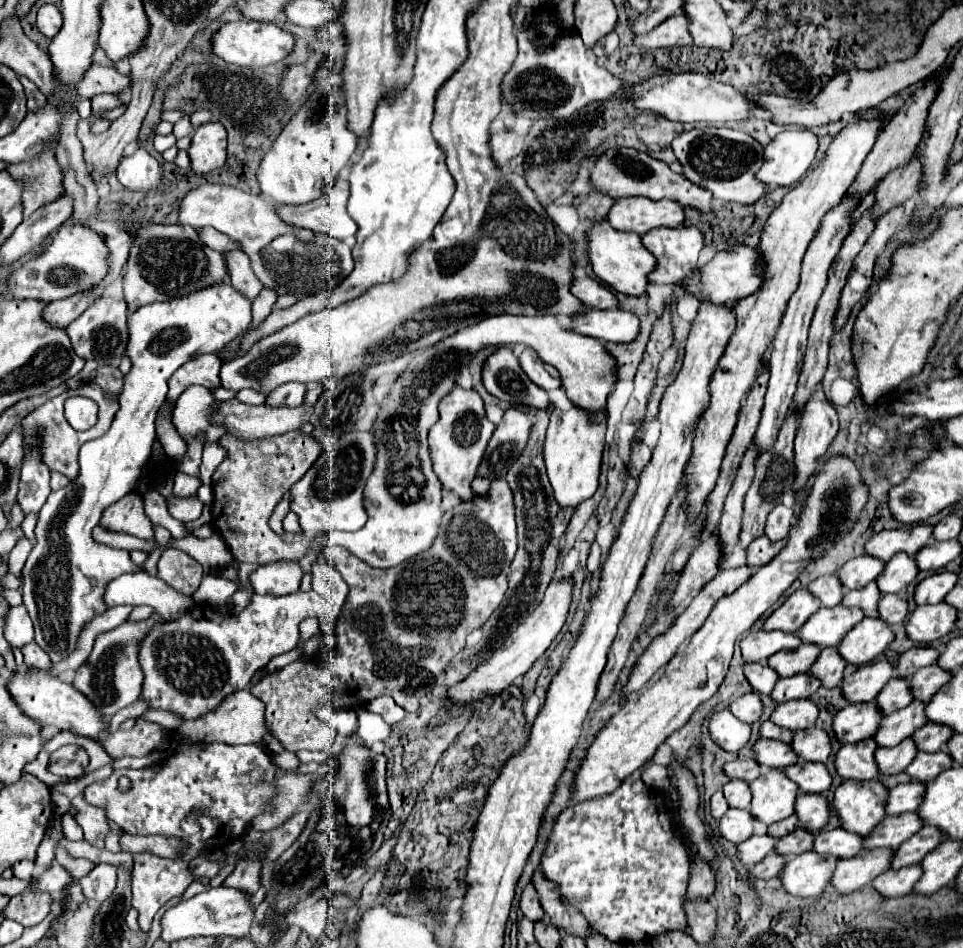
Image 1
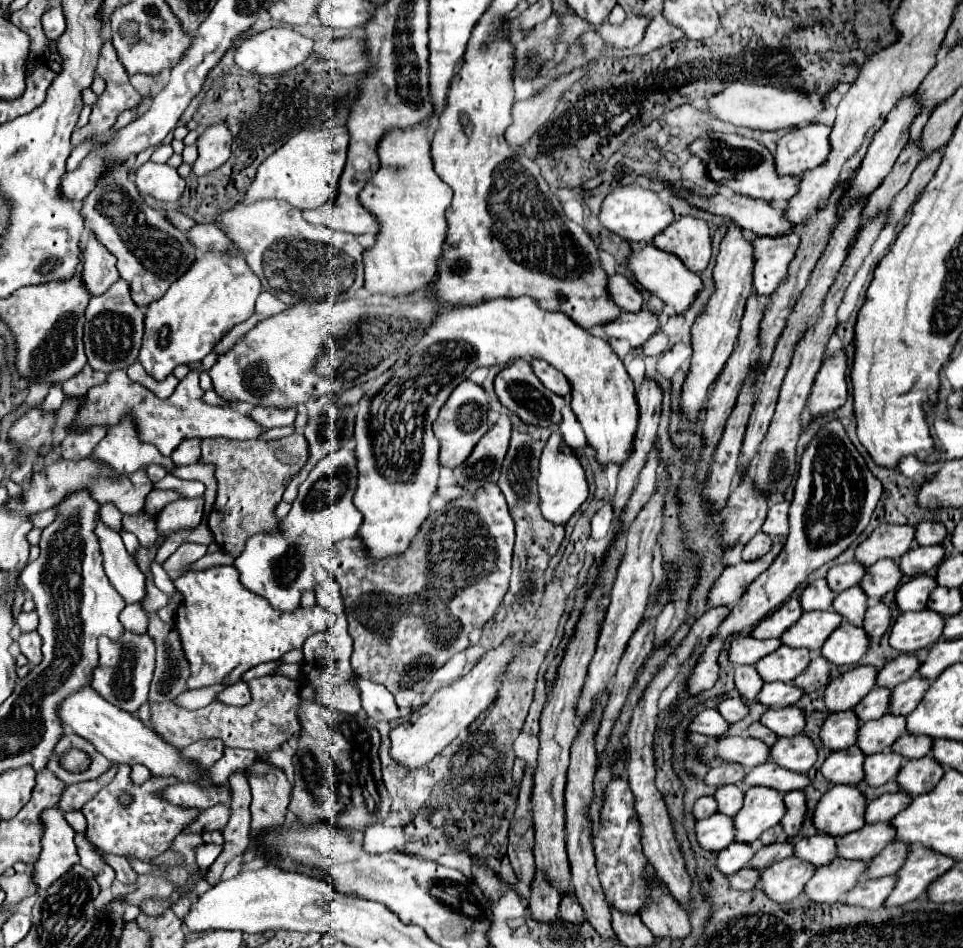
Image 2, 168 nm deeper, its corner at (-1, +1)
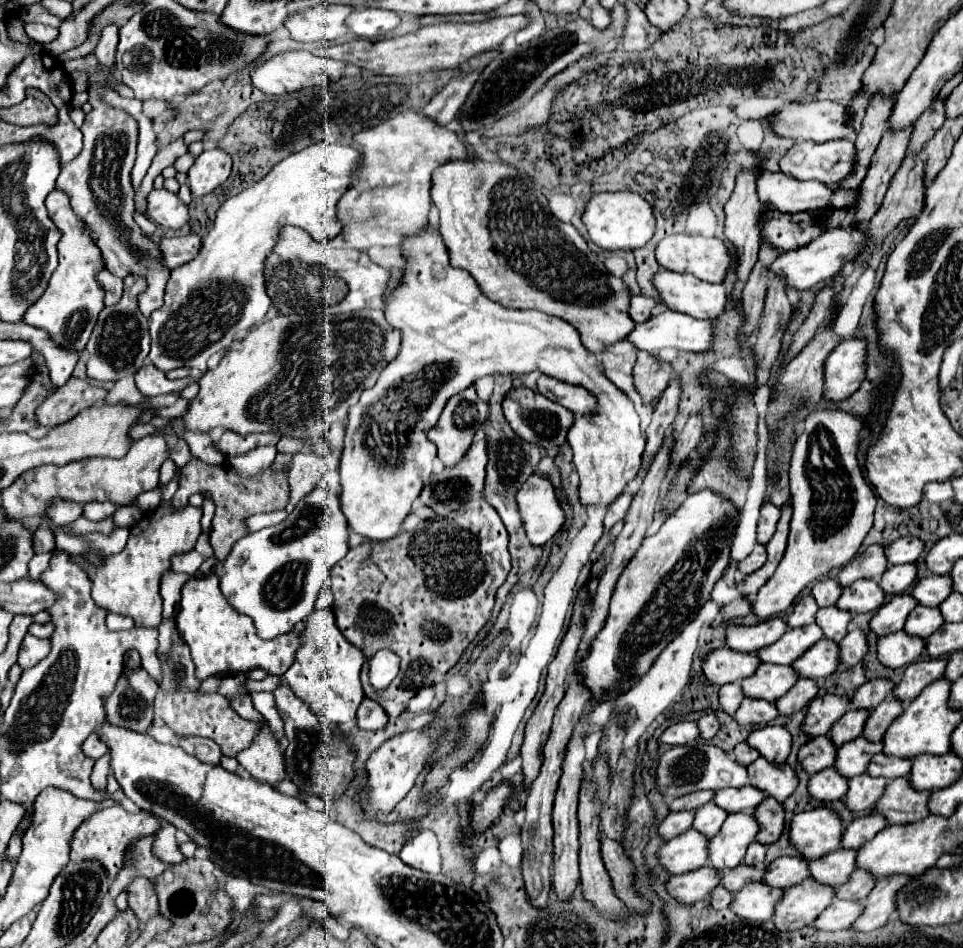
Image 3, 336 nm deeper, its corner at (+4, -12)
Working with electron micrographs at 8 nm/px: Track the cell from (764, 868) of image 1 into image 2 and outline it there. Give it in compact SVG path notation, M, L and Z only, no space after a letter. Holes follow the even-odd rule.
M744 867L740 869L736 875L732 875L730 883L734 889L742 889L742 891L748 891L752 889L756 883L758 883L758 871L754 871L754 867Z

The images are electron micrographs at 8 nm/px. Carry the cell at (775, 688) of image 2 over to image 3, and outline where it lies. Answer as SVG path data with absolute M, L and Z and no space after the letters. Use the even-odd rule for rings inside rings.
M743 698L737 712L733 714L733 720L739 726L763 726L769 724L773 718L777 718L777 708L775 704L767 702L767 700L755 700L755 698Z

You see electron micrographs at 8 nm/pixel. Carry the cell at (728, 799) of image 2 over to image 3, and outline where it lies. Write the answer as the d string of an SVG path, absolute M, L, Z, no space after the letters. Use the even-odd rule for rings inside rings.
M709 802L709 804L695 810L695 818L693 818L691 828L695 828L697 832L701 832L707 838L713 838L719 832L725 818L727 818L727 812L717 808L713 802Z

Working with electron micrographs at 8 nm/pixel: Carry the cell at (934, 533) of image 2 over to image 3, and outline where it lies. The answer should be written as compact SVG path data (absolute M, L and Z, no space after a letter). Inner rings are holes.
M905 536L905 538L895 540L893 544L885 546L885 556L887 556L889 564L915 562L921 552L923 552L923 542L915 536Z

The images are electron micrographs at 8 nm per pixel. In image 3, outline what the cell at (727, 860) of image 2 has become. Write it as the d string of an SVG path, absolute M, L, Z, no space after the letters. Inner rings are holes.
M703 866L699 870L687 872L687 874L679 874L679 876L671 876L665 884L669 896L673 900L677 900L683 906L695 904L699 900L705 900L709 896L709 892L719 886L721 876L717 876L717 872L709 866Z

